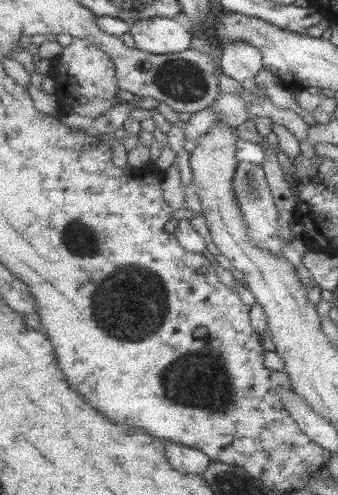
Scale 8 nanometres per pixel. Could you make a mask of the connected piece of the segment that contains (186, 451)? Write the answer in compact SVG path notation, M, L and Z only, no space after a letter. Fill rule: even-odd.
M165 441L167 458L177 470L185 474L200 474L201 476L212 462L211 457L196 449L181 443Z

